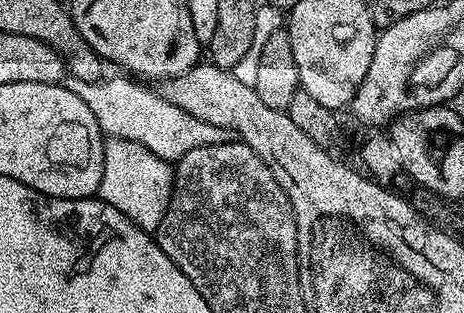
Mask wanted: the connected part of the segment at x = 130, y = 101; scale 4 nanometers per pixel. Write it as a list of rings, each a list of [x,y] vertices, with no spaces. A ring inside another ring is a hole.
[[[68,75],[62,83],[63,87],[70,89],[70,93],[78,93],[78,97],[86,101],[86,106],[89,107],[90,113],[94,113],[105,136],[132,141],[169,161],[178,161],[183,155],[190,153],[190,149],[229,142],[230,132],[226,129],[200,121],[198,117],[186,113],[186,109],[170,105],[170,101],[162,98],[157,90],[150,91],[138,84],[141,82],[135,78],[120,75],[114,76],[113,79],[105,77],[96,83],[80,81],[77,77]]]

